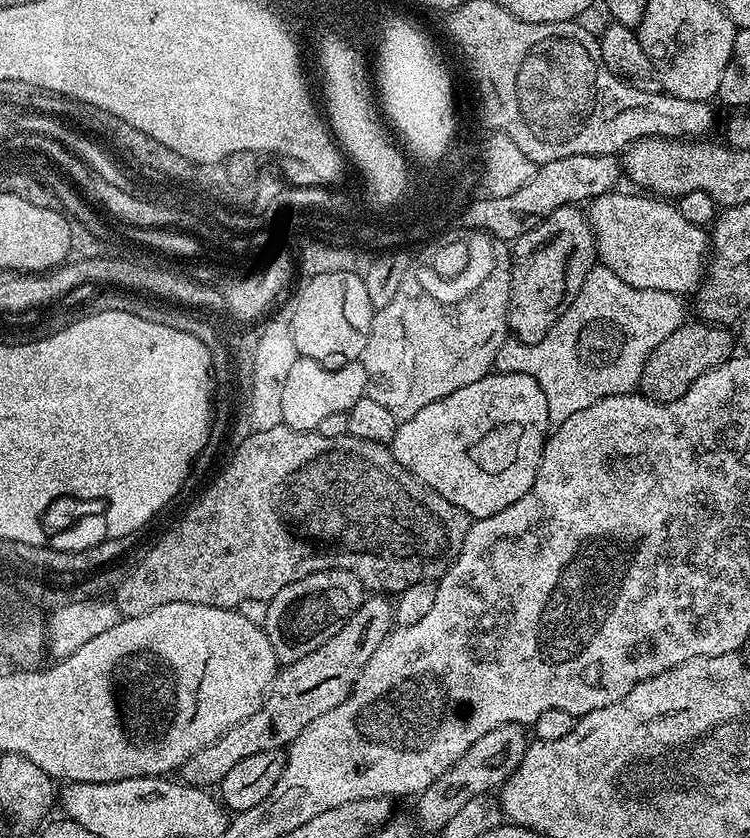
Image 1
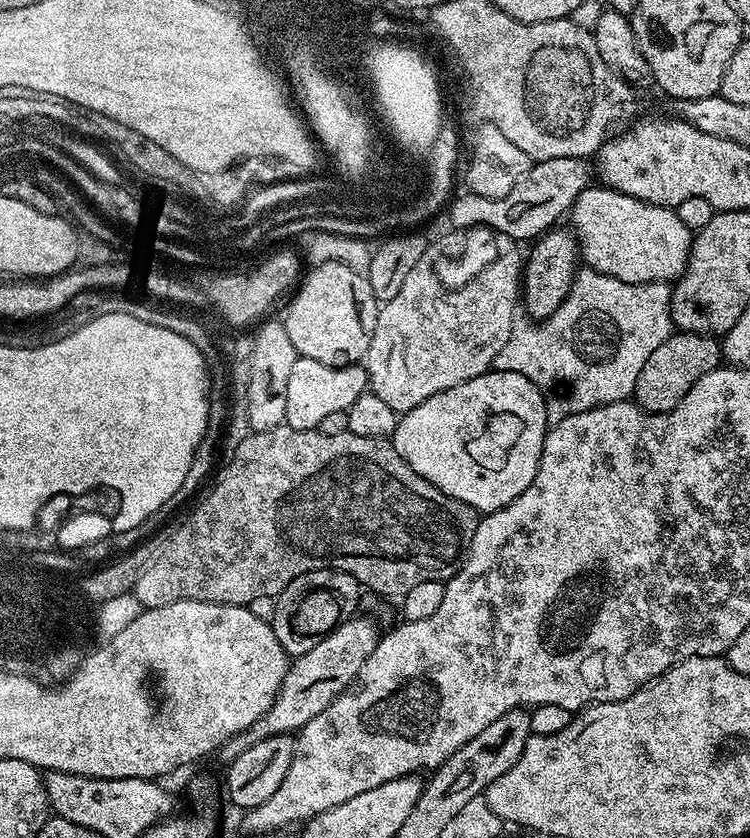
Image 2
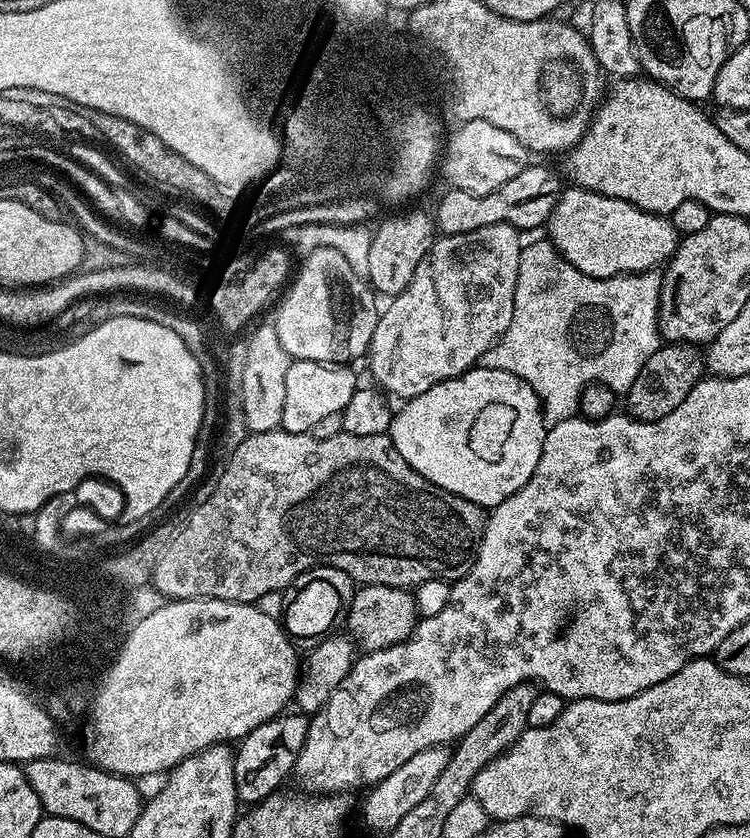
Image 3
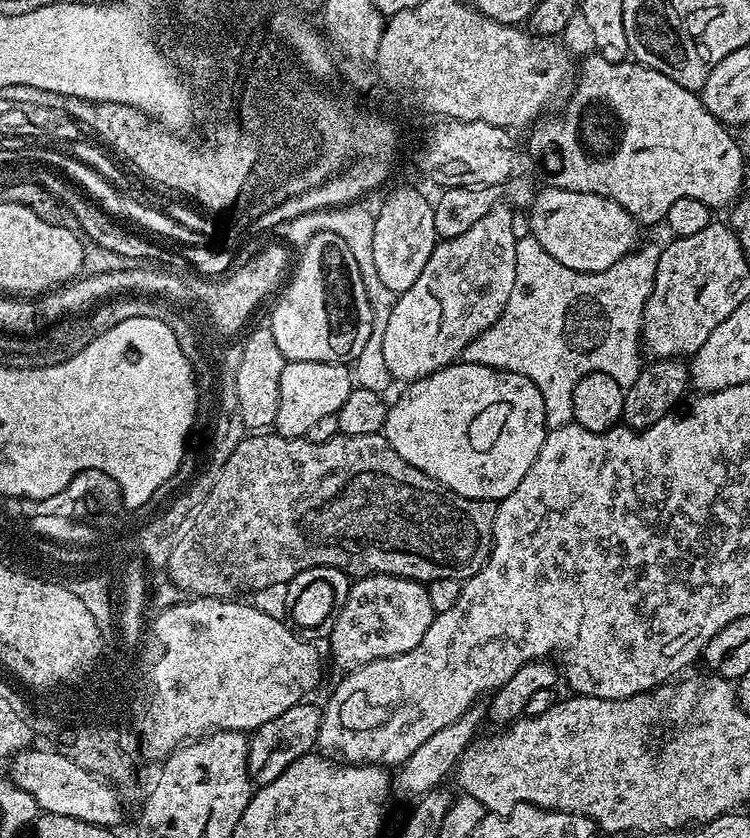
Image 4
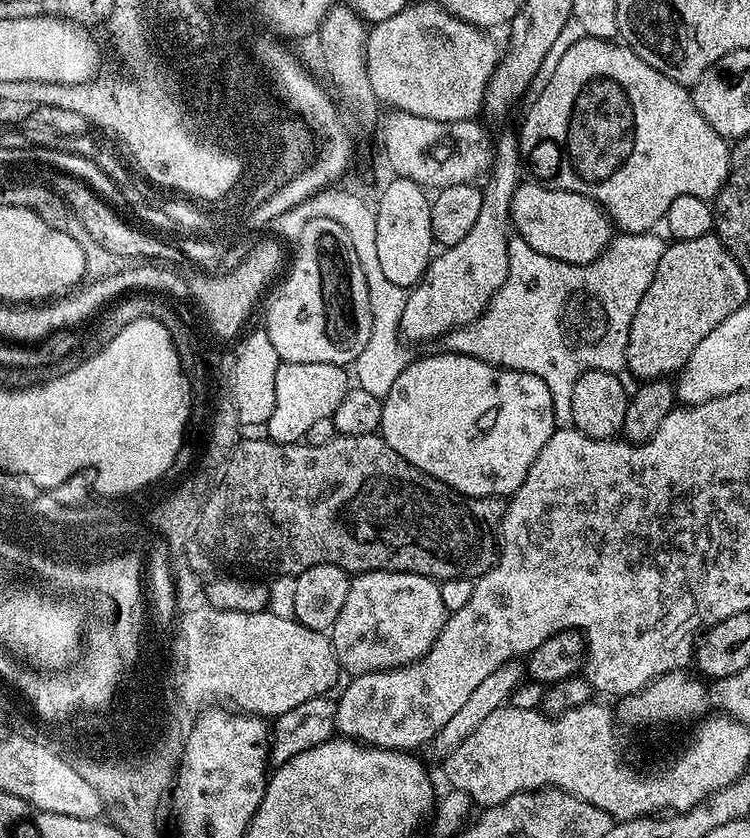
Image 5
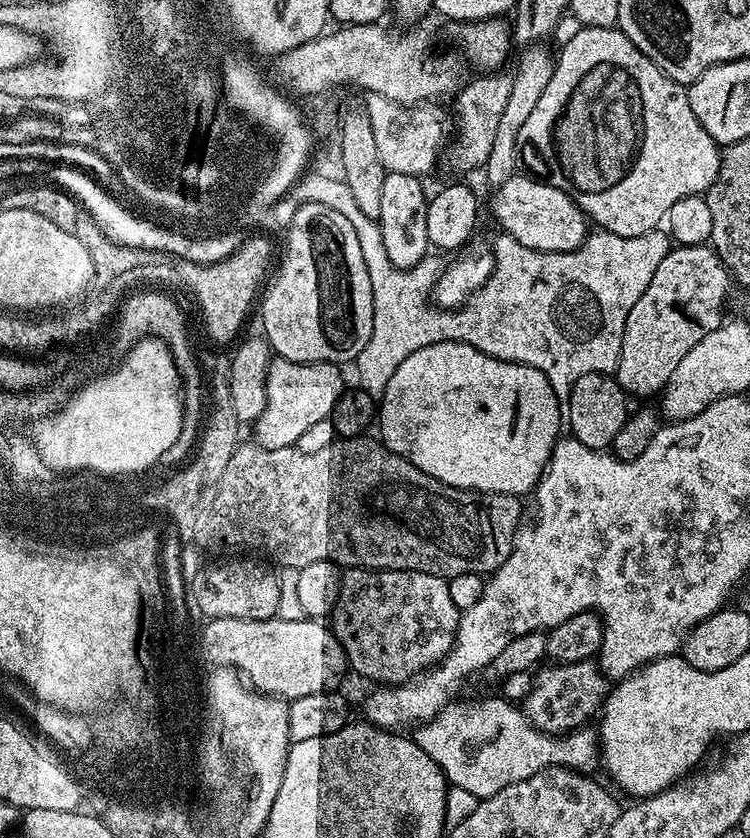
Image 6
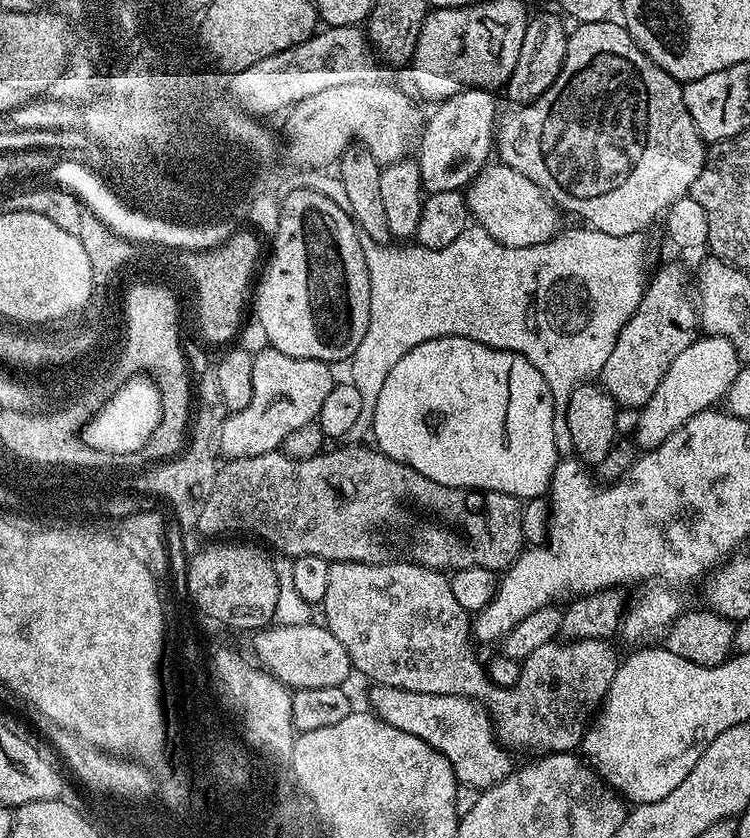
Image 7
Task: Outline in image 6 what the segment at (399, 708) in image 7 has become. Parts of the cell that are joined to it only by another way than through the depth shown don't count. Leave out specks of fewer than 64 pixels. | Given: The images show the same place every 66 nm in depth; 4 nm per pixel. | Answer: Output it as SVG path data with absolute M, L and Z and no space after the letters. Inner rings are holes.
M492 696L469 704L448 704L433 720L415 725L416 745L444 771L448 783L479 798L498 794L514 782L522 782L543 768L571 768L574 772L595 773L601 763L601 749L595 727L576 728L562 736L538 730L513 701Z

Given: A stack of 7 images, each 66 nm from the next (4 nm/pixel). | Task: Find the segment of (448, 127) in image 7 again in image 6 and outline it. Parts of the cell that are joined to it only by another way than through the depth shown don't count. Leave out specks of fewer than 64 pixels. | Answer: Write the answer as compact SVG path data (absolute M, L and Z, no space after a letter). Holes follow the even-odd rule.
M497 70L491 74L477 75L477 80L470 84L465 83L463 88L454 98L456 103L456 132L454 128L454 136L460 141L456 145L453 143L447 149L446 160L448 156L448 168L452 172L472 172L483 169L484 163L490 158L490 150L494 147L494 137L498 131L498 125L502 114L506 111L506 102L510 99L510 90L512 89L512 76L504 70Z

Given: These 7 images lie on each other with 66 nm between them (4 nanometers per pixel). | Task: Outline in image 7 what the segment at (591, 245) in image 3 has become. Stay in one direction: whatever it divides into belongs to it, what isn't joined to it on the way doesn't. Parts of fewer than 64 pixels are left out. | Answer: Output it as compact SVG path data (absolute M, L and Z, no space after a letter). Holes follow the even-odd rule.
M492 162L484 167L468 185L466 199L471 219L484 228L490 238L511 248L538 246L557 235L561 227L561 213L548 199L548 195L534 182L530 182L526 174L503 162Z

